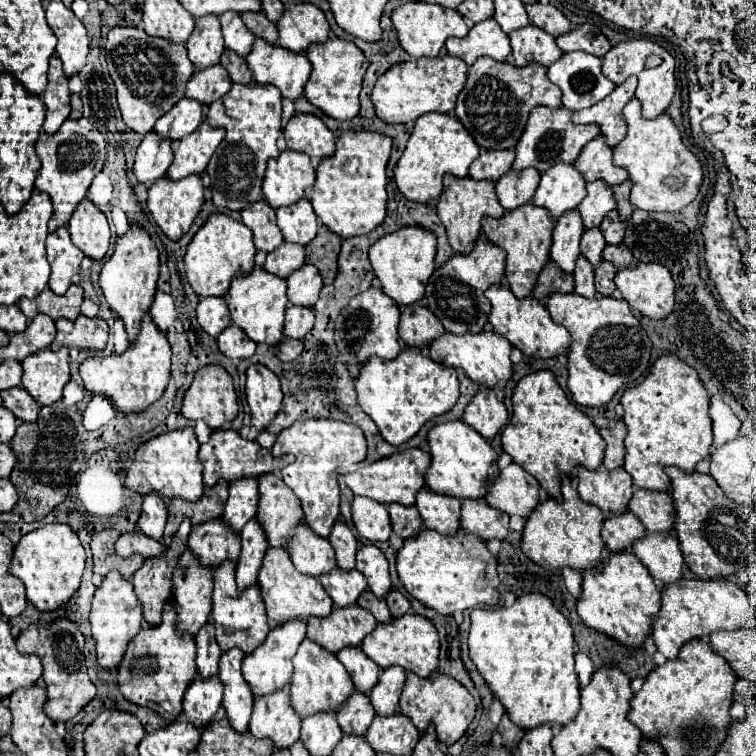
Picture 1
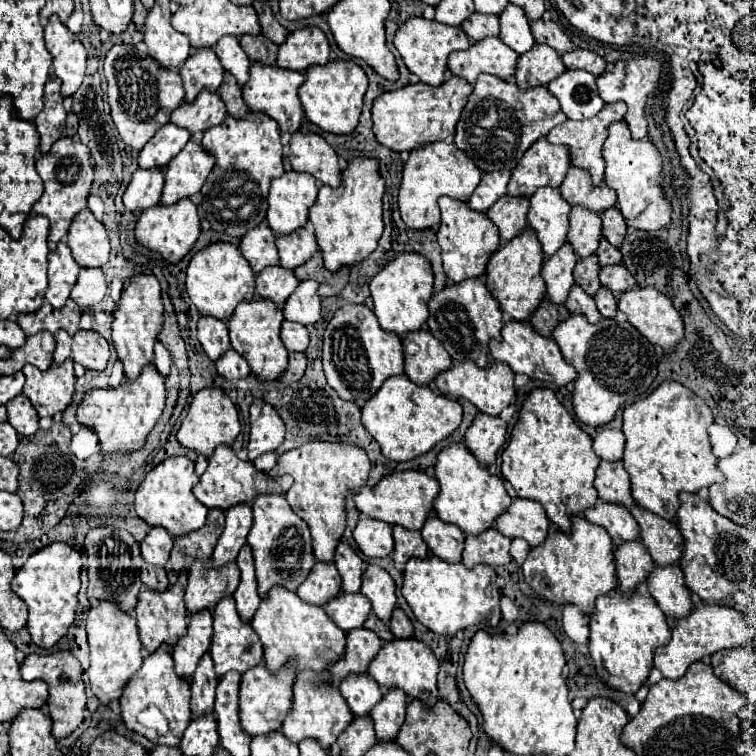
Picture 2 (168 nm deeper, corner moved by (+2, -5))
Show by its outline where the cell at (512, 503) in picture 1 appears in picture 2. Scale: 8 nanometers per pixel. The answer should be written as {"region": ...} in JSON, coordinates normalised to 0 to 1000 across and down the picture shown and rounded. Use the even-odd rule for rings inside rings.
{"region":[[[679,659],[676,669],[655,688],[655,696],[671,712],[694,712],[705,725],[721,714],[726,688],[713,664],[700,659]]]}

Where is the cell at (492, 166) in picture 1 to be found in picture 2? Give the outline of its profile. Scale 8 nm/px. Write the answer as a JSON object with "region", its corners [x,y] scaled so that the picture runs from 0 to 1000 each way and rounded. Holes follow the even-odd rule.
{"region":[[[655,225],[655,228],[639,230],[634,246],[628,249],[628,254],[626,254],[623,262],[620,262],[620,272],[623,272],[626,278],[644,280],[647,272],[655,270],[655,265],[668,257],[673,233],[676,233],[673,225]]]}

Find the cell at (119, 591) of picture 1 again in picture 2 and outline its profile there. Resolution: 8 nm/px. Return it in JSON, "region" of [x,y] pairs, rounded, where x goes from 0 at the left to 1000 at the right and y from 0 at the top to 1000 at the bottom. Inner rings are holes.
{"region":[[[139,794],[139,796],[128,796],[118,807],[112,831],[115,831],[118,862],[120,862],[120,881],[115,886],[120,899],[120,913],[136,931],[144,931],[149,923],[160,921],[163,907],[189,876],[189,852],[184,847],[181,823],[179,815],[173,810],[163,810],[155,796]]]}

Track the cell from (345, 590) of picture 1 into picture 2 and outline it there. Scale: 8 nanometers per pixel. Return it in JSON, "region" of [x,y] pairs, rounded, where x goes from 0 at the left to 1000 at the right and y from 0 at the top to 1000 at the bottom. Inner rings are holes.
{"region":[[[448,783],[443,791],[438,791],[438,796],[430,799],[430,810],[451,833],[459,836],[464,831],[480,828],[483,817],[491,810],[491,796],[478,783]]]}

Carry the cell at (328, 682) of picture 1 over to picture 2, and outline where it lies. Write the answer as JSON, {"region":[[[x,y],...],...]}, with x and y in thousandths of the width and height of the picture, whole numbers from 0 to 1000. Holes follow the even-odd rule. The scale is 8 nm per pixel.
{"region":[[[398,886],[396,897],[388,907],[388,934],[385,942],[377,950],[377,958],[372,958],[372,966],[380,976],[388,981],[398,981],[401,976],[419,976],[430,989],[438,989],[446,979],[446,974],[454,968],[454,963],[467,952],[464,937],[459,934],[456,923],[451,921],[448,910],[433,899],[425,897],[417,886]]]}

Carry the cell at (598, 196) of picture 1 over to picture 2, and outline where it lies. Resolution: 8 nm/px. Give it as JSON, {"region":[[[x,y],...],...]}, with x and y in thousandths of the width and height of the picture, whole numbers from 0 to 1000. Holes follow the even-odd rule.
{"region":[[[758,272],[755,278],[755,302],[750,310],[750,317],[758,323],[766,341],[779,339],[790,331],[795,320],[795,283],[774,275],[774,272]]]}

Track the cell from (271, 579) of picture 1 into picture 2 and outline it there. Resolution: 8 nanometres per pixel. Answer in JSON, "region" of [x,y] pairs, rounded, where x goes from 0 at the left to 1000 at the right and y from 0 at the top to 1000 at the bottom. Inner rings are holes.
{"region":[[[361,775],[353,788],[345,794],[332,828],[343,839],[348,857],[351,857],[351,876],[358,886],[366,886],[377,878],[382,868],[393,870],[393,889],[401,884],[411,884],[427,892],[430,899],[440,902],[438,892],[433,889],[433,878],[446,873],[456,860],[456,836],[443,828],[443,823],[433,815],[427,802],[417,802],[401,796],[393,783],[380,780],[374,775]]]}

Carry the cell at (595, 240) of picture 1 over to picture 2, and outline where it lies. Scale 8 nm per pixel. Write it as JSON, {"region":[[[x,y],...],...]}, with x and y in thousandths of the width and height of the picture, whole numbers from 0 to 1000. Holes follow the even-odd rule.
{"region":[[[787,336],[776,339],[776,341],[766,341],[761,357],[758,357],[758,365],[761,365],[761,373],[766,378],[771,378],[771,384],[782,392],[787,392],[787,386],[792,384],[792,341],[787,341]]]}

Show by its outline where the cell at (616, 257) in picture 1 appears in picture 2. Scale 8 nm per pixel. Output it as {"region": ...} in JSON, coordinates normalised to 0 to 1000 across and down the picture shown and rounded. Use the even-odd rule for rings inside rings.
{"region":[[[824,349],[798,352],[792,360],[792,368],[795,368],[795,376],[811,386],[824,386],[824,384],[832,384],[835,378],[843,376],[837,362]]]}

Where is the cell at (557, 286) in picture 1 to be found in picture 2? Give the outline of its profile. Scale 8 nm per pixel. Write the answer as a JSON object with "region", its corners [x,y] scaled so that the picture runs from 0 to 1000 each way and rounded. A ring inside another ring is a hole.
{"region":[[[718,394],[713,407],[700,421],[700,426],[708,431],[708,437],[713,437],[713,442],[729,444],[729,437],[739,426],[745,426],[745,421],[750,421],[750,415],[753,415],[753,410],[747,407],[747,402],[731,402],[726,394]]]}

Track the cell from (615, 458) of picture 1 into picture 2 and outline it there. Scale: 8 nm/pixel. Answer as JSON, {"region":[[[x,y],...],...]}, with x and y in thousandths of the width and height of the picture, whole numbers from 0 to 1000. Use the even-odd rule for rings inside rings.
{"region":[[[795,608],[787,646],[792,651],[792,659],[798,659],[800,664],[819,664],[827,672],[835,672],[837,667],[835,648],[832,648],[832,627],[824,619],[821,608],[813,608],[813,611]]]}

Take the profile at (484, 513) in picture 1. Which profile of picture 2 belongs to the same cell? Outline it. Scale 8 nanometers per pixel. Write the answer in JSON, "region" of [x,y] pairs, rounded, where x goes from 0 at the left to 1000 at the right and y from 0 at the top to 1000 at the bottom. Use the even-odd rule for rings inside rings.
{"region":[[[644,698],[639,706],[618,706],[612,743],[618,751],[639,743],[647,749],[663,749],[676,741],[673,712],[660,706],[655,698]]]}

